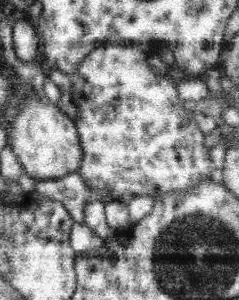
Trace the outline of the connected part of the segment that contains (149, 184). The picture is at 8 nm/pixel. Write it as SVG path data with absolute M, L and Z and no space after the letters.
M107 44L107 46L94 48L87 54L85 60L80 62L79 68L73 74L68 74L71 80L70 94L73 97L76 96L75 104L79 112L79 120L74 123L80 136L81 148L83 149L78 173L91 189L97 190L97 192L107 192L109 196L107 198L113 201L120 200L121 196L125 196L125 194L133 197L157 197L161 194L169 194L169 192L186 192L189 194L201 180L208 180L211 172L216 168L213 160L211 160L210 150L205 146L205 133L195 123L195 113L185 108L184 102L181 101L181 97L177 93L175 84L177 81L169 75L162 76L161 74L156 74L156 71L147 62L147 57L147 49L137 45Z

